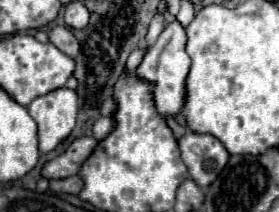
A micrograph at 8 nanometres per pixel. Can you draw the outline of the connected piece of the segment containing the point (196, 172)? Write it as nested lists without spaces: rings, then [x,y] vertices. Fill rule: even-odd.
[[[188,131],[180,141],[182,161],[188,167],[190,177],[206,189],[210,183],[216,181],[220,171],[230,159],[230,153],[224,149],[224,145],[212,137],[212,135],[200,135]]]

